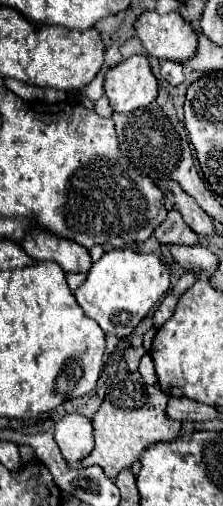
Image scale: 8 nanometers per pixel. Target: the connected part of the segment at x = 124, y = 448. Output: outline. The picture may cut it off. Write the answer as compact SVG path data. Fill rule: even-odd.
M118 371L106 391L106 397L100 409L94 415L94 431L96 431L96 447L82 461L82 467L100 465L106 477L116 479L122 469L130 469L140 453L158 441L172 441L180 433L180 423L172 421L166 415L168 397L162 393L158 385L146 385L138 373Z

